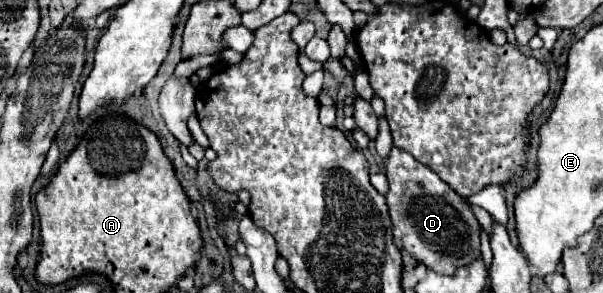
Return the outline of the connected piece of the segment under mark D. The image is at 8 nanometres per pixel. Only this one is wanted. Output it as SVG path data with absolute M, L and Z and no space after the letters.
M393 146L389 156L383 158L383 164L389 180L387 206L397 246L411 252L427 268L443 274L451 274L455 266L471 262L479 254L479 222L469 204L405 150Z

